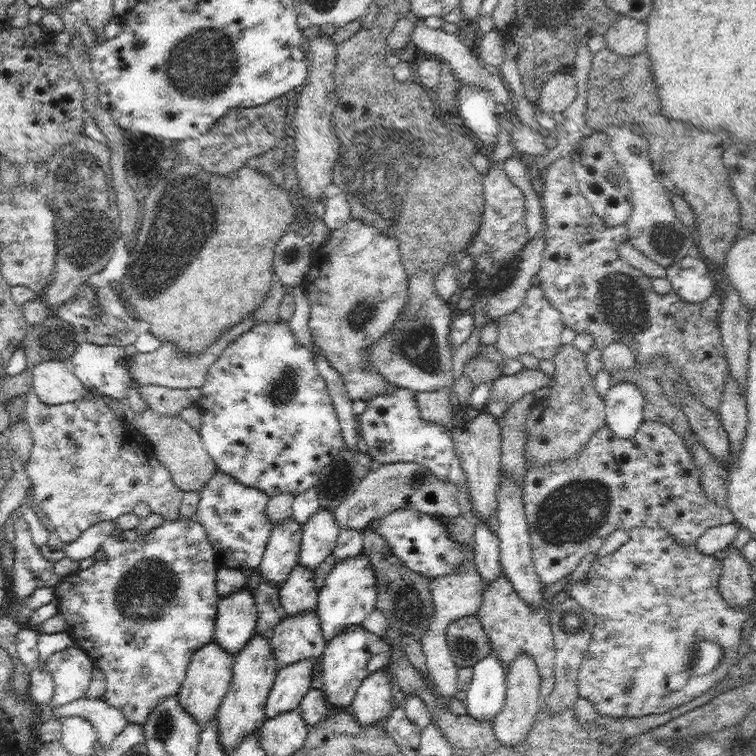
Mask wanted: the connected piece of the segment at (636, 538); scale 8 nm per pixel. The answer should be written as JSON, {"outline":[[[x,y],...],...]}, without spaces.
{"outline":[[[644,525],[635,526],[628,532],[630,539],[621,545],[616,551],[595,558],[586,575],[572,584],[569,588],[569,596],[572,597],[584,610],[592,612],[596,616],[596,624],[592,628],[592,636],[588,651],[582,657],[580,671],[578,671],[578,692],[600,711],[600,714],[611,717],[643,717],[650,714],[662,714],[674,710],[704,694],[720,678],[736,672],[739,660],[738,649],[741,644],[742,626],[744,622],[753,619],[751,607],[730,607],[720,589],[718,588],[721,574],[721,558],[719,555],[707,555],[698,549],[696,543],[680,545],[674,535],[670,535],[664,528],[650,528]]]}

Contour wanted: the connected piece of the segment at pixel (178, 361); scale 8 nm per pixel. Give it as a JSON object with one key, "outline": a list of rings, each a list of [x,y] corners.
{"outline":[[[254,314],[242,319],[238,324],[226,329],[218,340],[214,341],[210,347],[200,353],[192,353],[186,355],[180,349],[176,351],[176,345],[170,341],[164,341],[157,344],[157,350],[150,353],[136,353],[130,358],[127,364],[128,373],[131,380],[138,385],[142,386],[162,386],[170,389],[188,389],[188,388],[201,388],[205,382],[206,374],[209,372],[210,366],[217,360],[217,358],[226,350],[226,347],[234,342],[238,336],[248,332],[256,324],[256,317]]]}

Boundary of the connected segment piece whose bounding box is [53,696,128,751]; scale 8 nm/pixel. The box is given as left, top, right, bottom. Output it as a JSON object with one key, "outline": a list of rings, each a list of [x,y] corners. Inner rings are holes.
{"outline":[[[82,696],[70,704],[58,706],[53,710],[60,715],[60,718],[69,716],[88,718],[94,725],[100,744],[104,746],[105,751],[108,751],[110,744],[116,740],[116,736],[121,734],[128,723],[124,718],[124,712],[108,704],[104,698],[90,699]]]}

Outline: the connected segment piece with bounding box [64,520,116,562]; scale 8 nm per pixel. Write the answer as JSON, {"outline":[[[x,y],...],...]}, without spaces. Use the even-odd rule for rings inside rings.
{"outline":[[[112,520],[100,522],[82,531],[77,540],[66,545],[66,556],[74,562],[80,562],[91,557],[101,548],[101,544],[112,534],[116,528],[116,522]]]}

